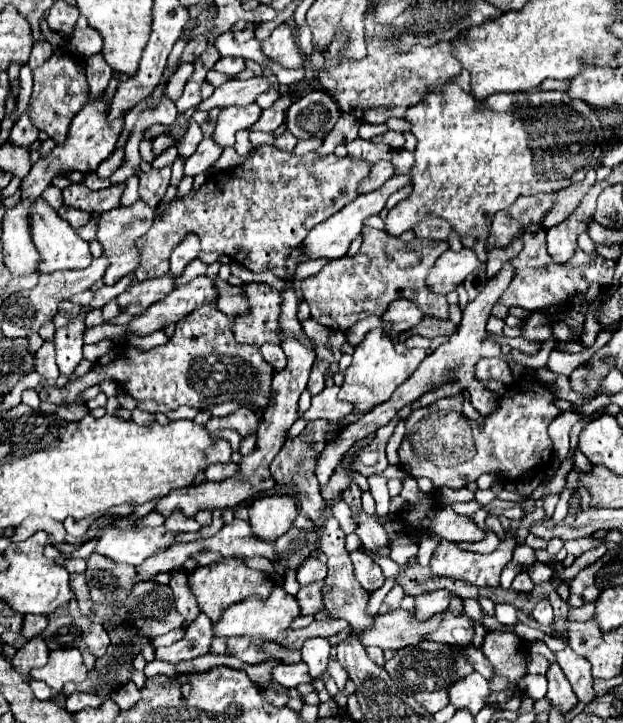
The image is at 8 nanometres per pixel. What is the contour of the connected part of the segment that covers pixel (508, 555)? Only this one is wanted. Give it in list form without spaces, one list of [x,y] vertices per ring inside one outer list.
[[[505,532],[505,538],[499,542],[499,546],[491,554],[479,554],[479,552],[463,550],[463,548],[457,548],[455,542],[449,542],[445,538],[439,538],[439,546],[433,552],[433,558],[431,558],[429,568],[431,568],[431,572],[435,576],[445,576],[445,578],[453,578],[453,580],[465,580],[465,582],[475,584],[475,586],[499,588],[499,576],[501,576],[503,568],[511,562],[516,546],[514,537],[509,532]]]

